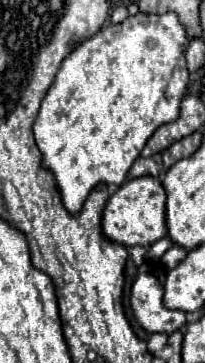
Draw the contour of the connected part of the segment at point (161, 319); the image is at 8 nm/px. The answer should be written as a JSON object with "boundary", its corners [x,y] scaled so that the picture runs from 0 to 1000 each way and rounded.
{"boundary":[[[698,725],[639,796],[639,851],[717,917],[834,923],[912,884],[893,857],[844,857],[795,840],[795,785],[805,736],[785,725]]]}

